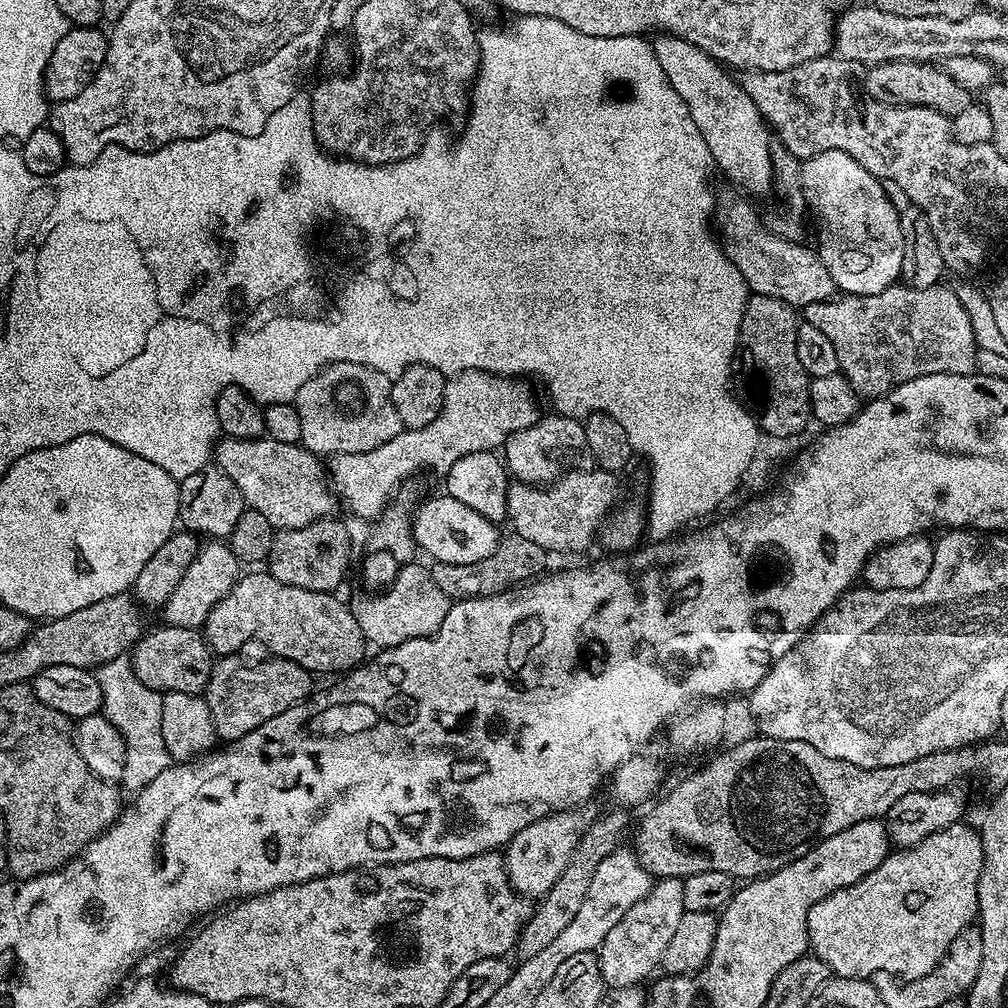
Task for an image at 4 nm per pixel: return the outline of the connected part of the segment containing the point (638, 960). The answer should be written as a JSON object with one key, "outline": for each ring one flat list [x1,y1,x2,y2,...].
{"outline":[[665,876,653,883,652,889,630,910,626,910,626,918,606,934,600,943,598,959,600,973,605,985,614,988,631,988,639,985,664,959,666,942,674,938,674,930,678,930,678,922,682,922,684,903,682,902,683,879,679,876]]}

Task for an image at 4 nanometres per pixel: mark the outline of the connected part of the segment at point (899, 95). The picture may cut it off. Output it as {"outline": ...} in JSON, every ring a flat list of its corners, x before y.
{"outline":[[895,60,873,64,863,73,864,91,873,100,890,106,922,106,930,110,938,110,938,114,955,118,974,103,973,93,966,91,954,78,950,78,943,70,932,62,919,60]]}

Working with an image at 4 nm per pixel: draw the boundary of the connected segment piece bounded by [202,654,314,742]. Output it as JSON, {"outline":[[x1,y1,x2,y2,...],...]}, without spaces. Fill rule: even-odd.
{"outline":[[233,654,219,657,213,663,208,684,204,687,202,693,204,701,207,704,215,705,217,703,216,699,220,695,229,696,232,700,238,699,248,688,248,684,244,680,248,680,249,686,252,687,248,692,248,708,252,713,248,716,248,712,244,708,238,709,237,712,228,708,224,712,224,720,220,717,220,714,213,715,214,730,221,741,231,742,250,734,250,730,254,730,258,726,262,726,262,722,282,714,282,710,290,710,290,706,301,704,314,691,314,685,312,685,313,673,307,672,306,669,294,662,279,658,265,658,247,664,239,655],[247,716,248,721,244,725,236,724,239,720,246,719]]}

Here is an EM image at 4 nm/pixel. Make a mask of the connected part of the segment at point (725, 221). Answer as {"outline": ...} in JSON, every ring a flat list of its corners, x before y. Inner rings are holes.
{"outline":[[731,191,724,192,721,196,719,193,715,197,714,228,718,233,721,248,730,258,730,262,734,262,738,274,742,274,742,278,747,282,749,289,758,296,778,298,782,302,791,304,797,310,803,310,806,306,810,306,810,302,833,299,837,295,838,289,834,278,830,278,826,266,820,261,819,255,813,249,811,252,810,249,803,248,803,243,775,236,762,219,761,213,759,216,752,209,753,201,745,198,739,191]]}

